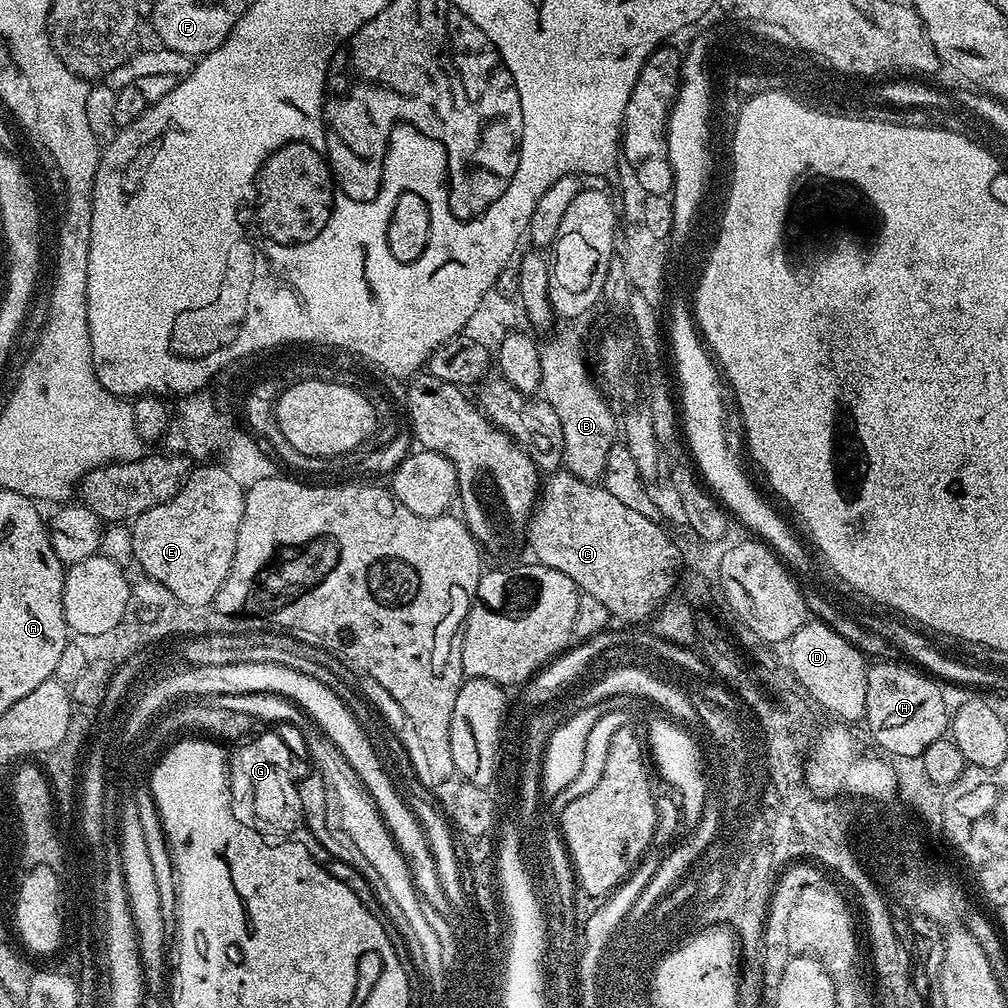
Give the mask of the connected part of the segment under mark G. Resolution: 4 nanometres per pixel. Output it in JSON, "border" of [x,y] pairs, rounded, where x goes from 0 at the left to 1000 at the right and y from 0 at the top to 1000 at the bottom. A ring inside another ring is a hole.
{"border":[[[262,726],[259,730],[251,732],[247,738],[235,737],[233,740],[219,741],[221,786],[225,787],[224,812],[232,815],[232,819],[249,826],[255,832],[259,832],[263,839],[271,841],[287,840],[296,835],[295,831],[303,824],[304,817],[296,817],[296,813],[302,813],[300,796],[298,795],[298,783],[295,771],[290,771],[290,746],[286,738],[278,730],[270,726]],[[278,784],[280,788],[280,808],[260,808],[256,804],[256,788],[274,788]],[[272,817],[290,817],[288,823]]]}

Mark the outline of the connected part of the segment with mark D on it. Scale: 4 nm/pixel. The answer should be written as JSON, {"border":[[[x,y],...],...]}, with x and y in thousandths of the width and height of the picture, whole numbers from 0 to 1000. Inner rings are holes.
{"border":[[[800,617],[781,636],[782,659],[790,670],[794,683],[816,694],[825,705],[841,710],[846,716],[858,713],[859,677],[862,660],[859,651],[839,633],[833,632],[823,620],[814,617]]]}

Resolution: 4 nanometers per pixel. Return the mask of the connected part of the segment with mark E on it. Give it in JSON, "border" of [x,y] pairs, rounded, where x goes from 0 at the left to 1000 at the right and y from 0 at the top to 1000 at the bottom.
{"border":[[[203,459],[203,464],[191,463],[186,475],[171,494],[145,506],[130,521],[135,560],[142,570],[164,582],[173,593],[187,602],[204,602],[216,589],[220,577],[228,569],[236,542],[236,526],[242,509],[243,485],[232,478],[223,464]]]}

